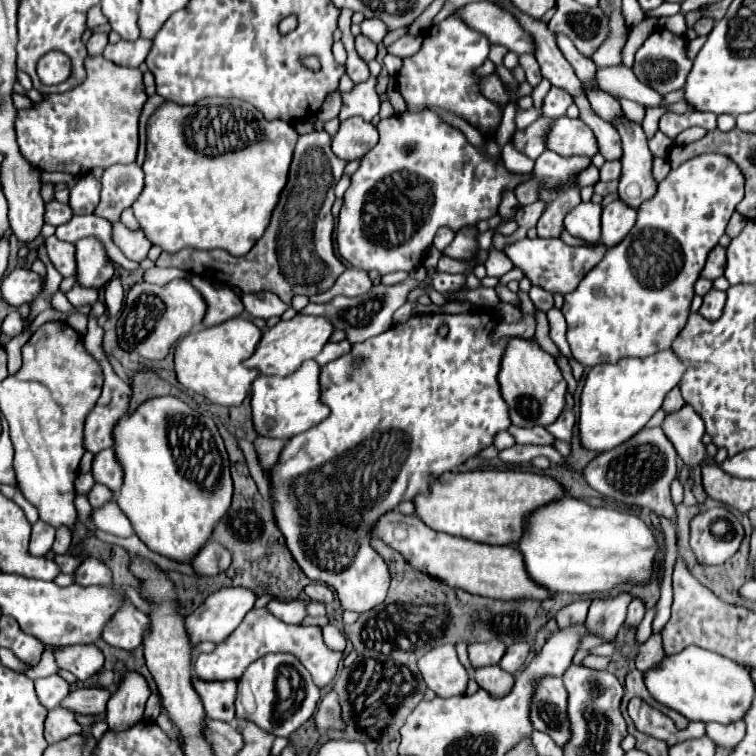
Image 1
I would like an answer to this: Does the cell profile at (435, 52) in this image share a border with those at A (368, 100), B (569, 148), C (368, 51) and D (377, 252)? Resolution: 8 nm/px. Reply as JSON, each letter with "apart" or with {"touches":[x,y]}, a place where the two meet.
{"A":"apart","B":"apart","C":"apart","D":{"touches":[418,112]}}

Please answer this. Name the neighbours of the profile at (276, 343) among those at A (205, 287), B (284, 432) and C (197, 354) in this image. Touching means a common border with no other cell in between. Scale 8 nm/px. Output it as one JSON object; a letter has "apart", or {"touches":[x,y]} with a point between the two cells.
{"A":"apart","B":{"touches":[288,374]},"C":{"touches":[251,355]}}

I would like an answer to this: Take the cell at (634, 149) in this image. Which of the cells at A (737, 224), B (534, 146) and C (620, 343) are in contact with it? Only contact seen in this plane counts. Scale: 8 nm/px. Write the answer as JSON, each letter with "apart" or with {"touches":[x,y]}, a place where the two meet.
{"A":"apart","B":"apart","C":{"touches":[651,197]}}

